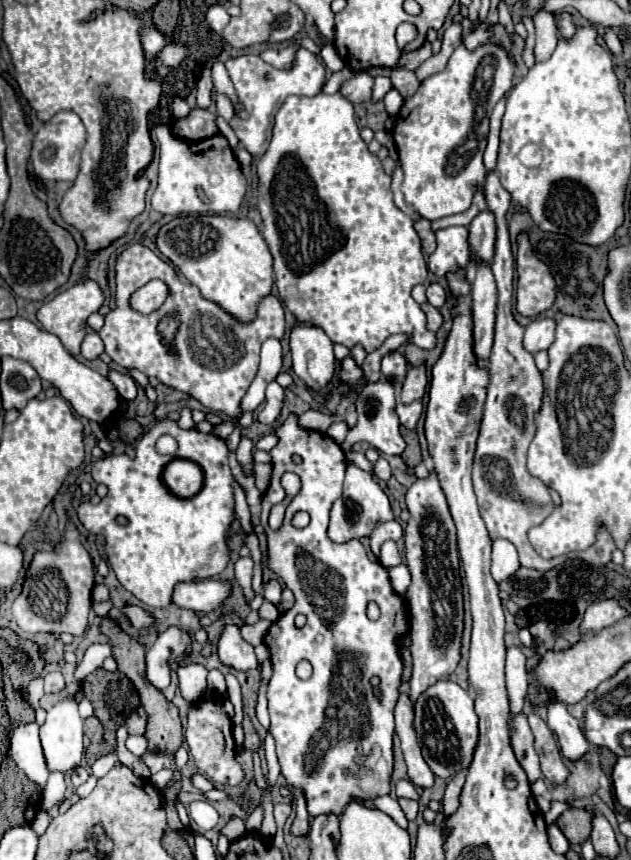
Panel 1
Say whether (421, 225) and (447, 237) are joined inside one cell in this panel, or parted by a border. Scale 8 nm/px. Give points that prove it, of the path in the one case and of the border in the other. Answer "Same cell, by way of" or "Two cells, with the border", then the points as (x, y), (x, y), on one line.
Two cells, with the border (426, 256), (432, 255), (436, 251), (437, 238), (435, 235), (435, 231)

